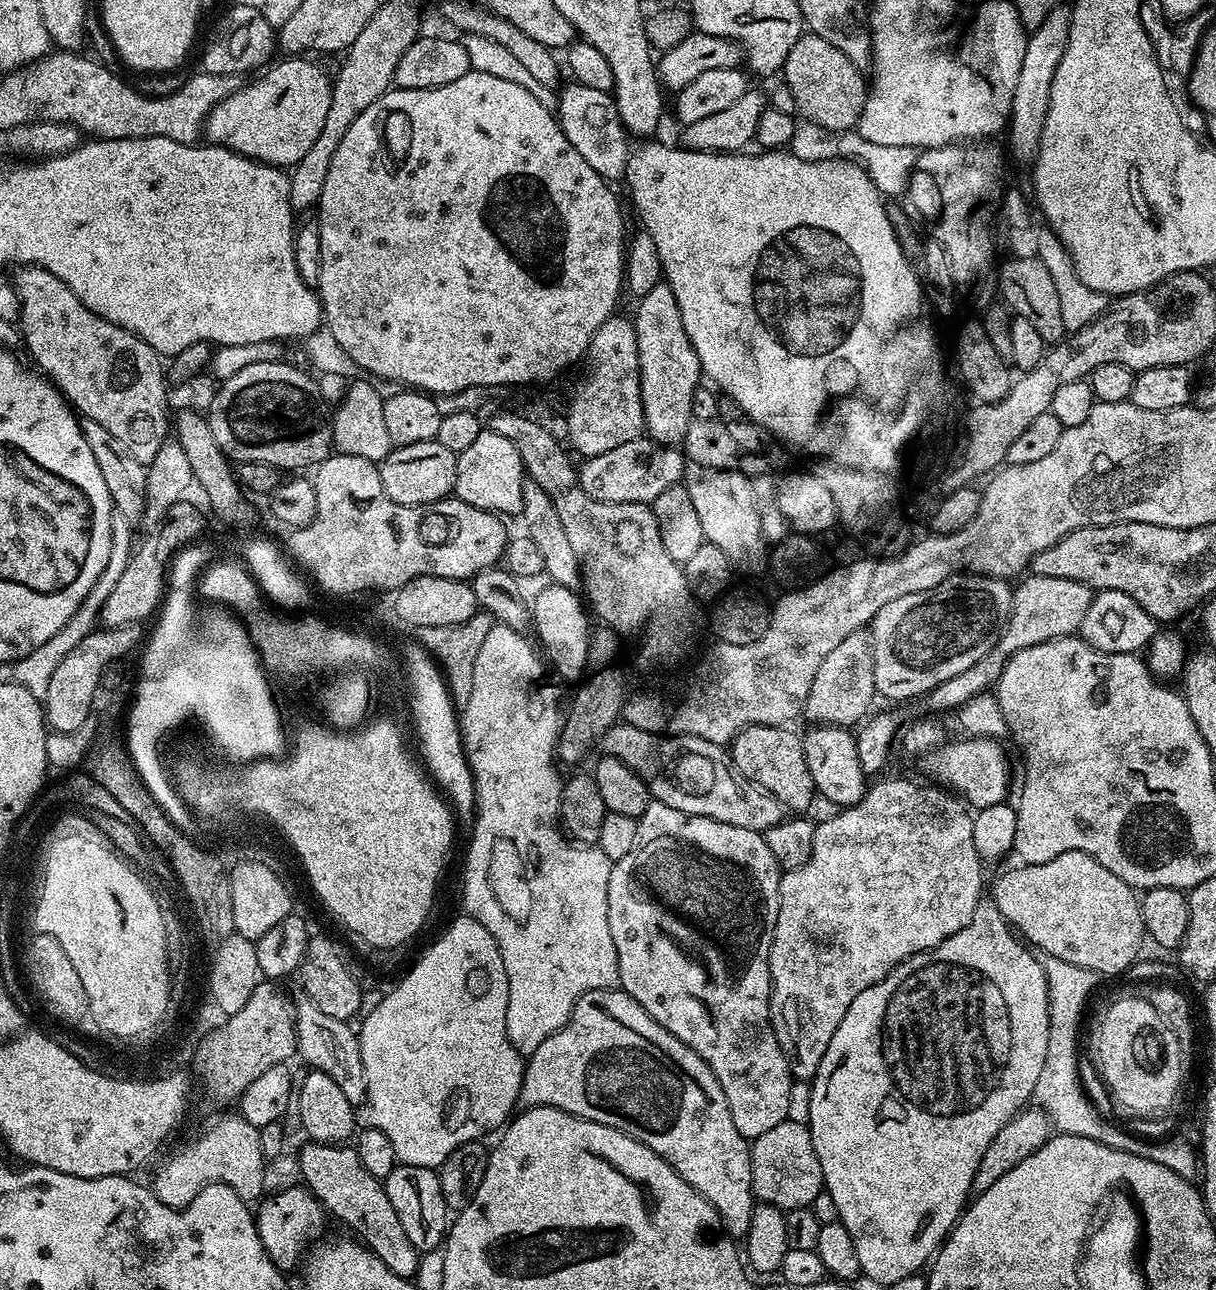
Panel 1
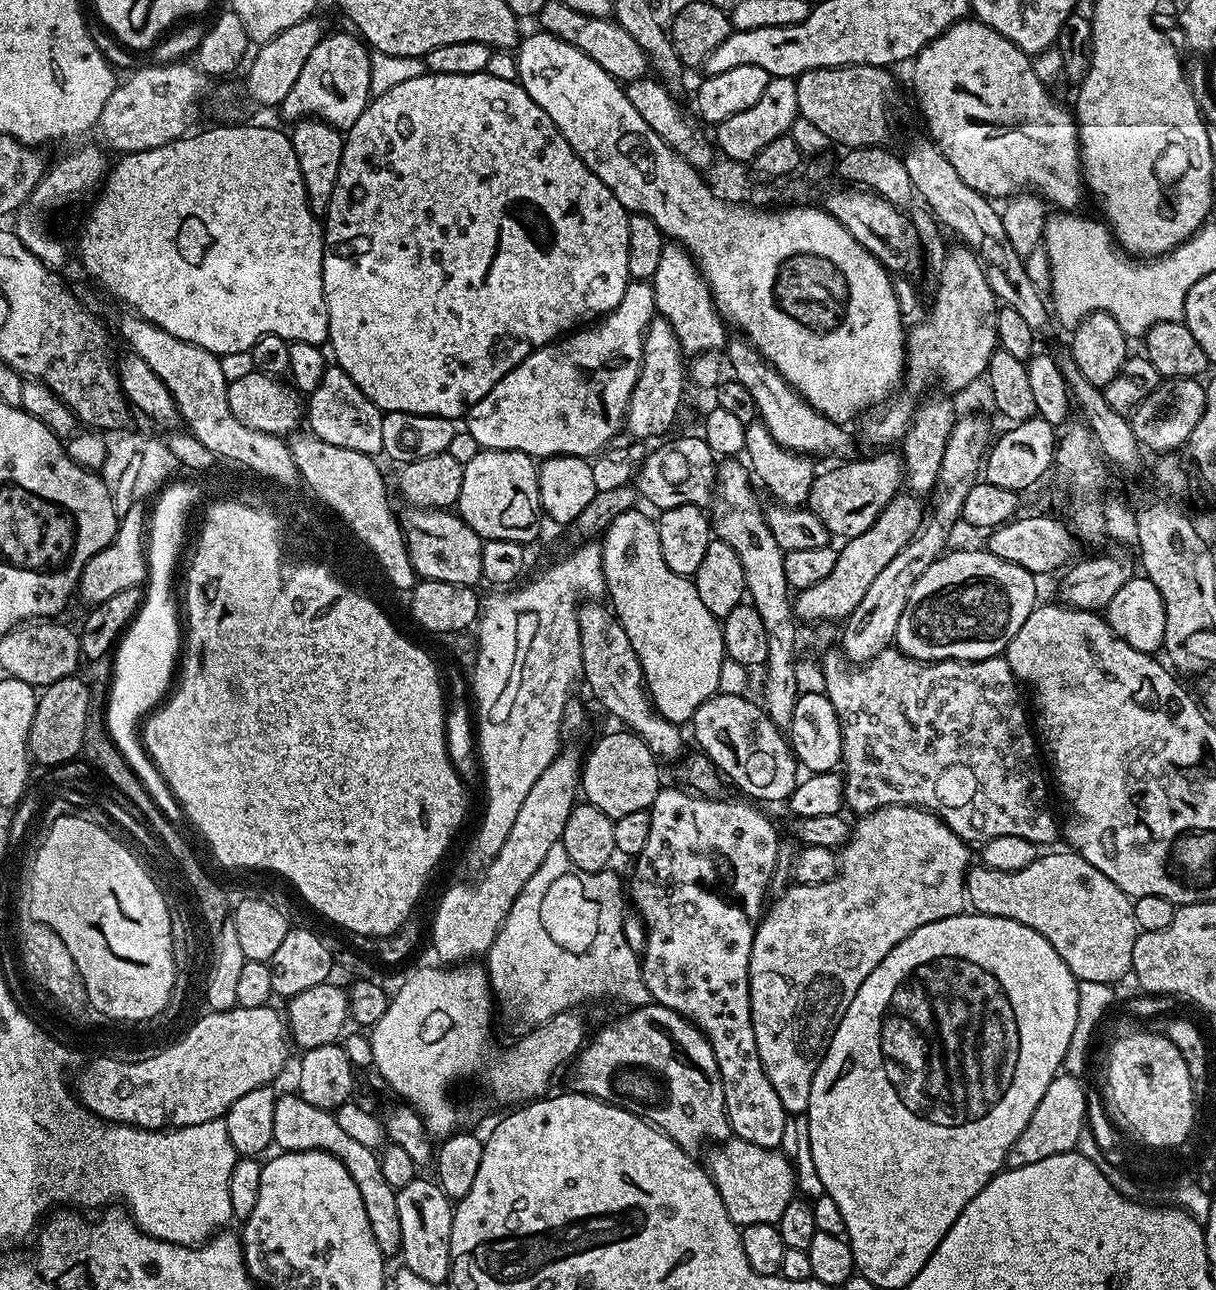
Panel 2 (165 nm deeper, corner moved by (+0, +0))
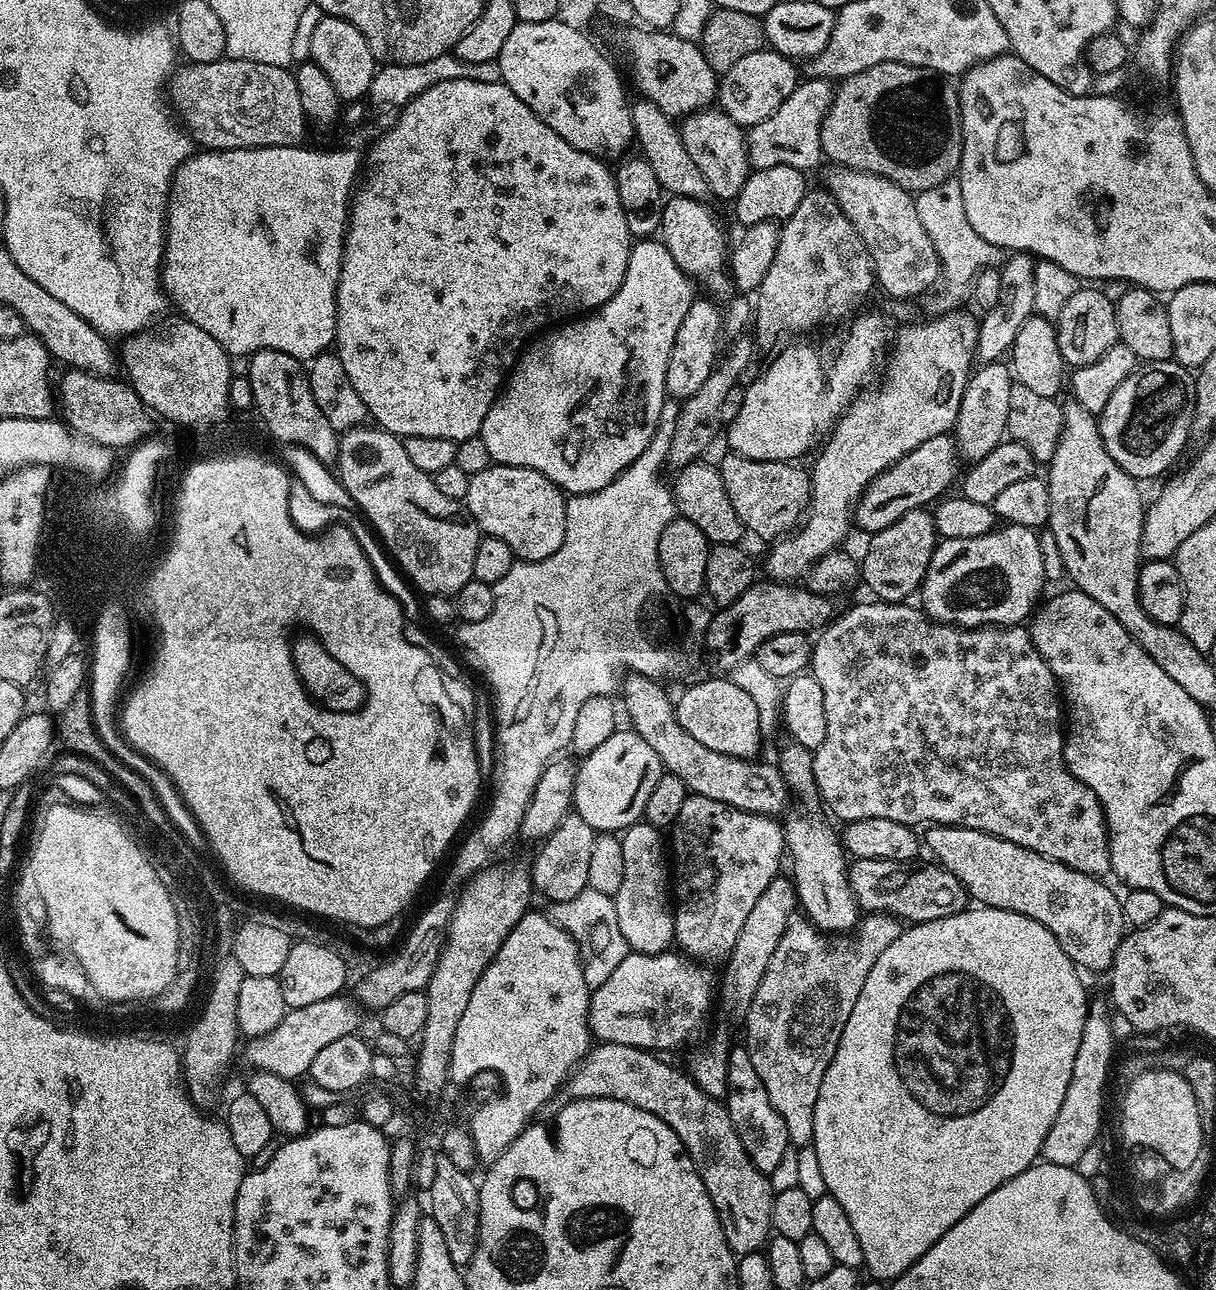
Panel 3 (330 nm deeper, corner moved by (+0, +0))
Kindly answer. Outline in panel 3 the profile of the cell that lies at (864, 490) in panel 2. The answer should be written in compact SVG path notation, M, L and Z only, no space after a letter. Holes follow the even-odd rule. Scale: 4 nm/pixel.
M945 434L930 438L930 442L922 442L918 450L910 450L910 454L894 462L894 466L878 474L868 484L856 503L855 527L861 528L865 534L873 534L896 522L907 511L939 501L951 489L948 487L956 476L956 460L958 461L958 449L951 435Z

